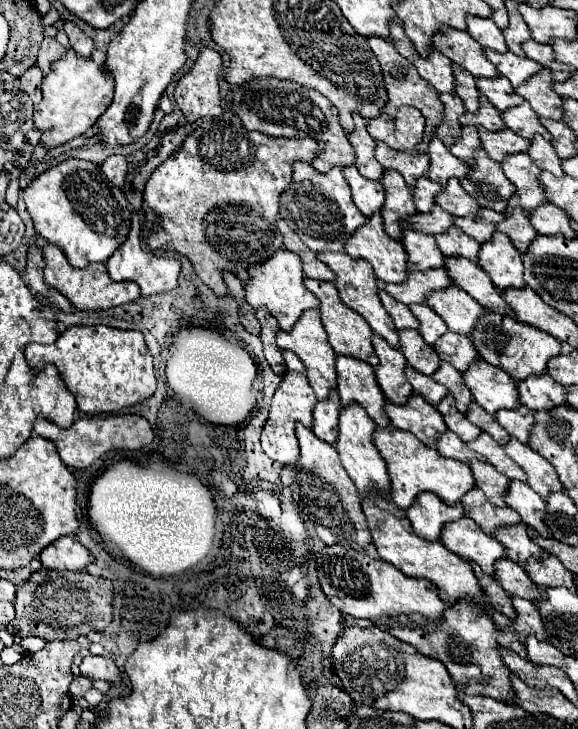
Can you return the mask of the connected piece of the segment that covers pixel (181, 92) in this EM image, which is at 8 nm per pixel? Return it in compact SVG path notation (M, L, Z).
M200 48L194 66L184 74L176 88L174 98L188 122L202 116L222 116L218 74L222 72L222 58L210 48Z

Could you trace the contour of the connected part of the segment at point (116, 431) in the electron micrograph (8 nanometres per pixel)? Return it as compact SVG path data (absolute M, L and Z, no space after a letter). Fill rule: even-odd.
M112 414L112 416L88 416L76 420L70 428L58 428L56 424L38 418L34 422L34 432L42 438L48 438L56 444L60 458L70 468L88 468L92 466L102 454L110 450L140 450L152 442L154 432L146 418L136 414Z

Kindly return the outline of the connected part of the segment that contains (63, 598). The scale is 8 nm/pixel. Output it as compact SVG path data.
M42 568L30 580L18 586L16 618L6 626L14 636L40 636L46 642L74 640L88 632L100 632L112 622L114 590L110 580L88 572L56 572Z

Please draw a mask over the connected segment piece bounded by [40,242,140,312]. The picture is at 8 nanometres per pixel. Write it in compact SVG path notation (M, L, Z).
M40 242L42 246L42 254L44 254L44 280L48 286L56 288L60 294L64 294L70 304L78 310L108 310L108 308L114 308L114 306L120 306L120 304L126 304L126 302L132 302L136 298L140 298L140 288L138 284L134 282L112 282L108 272L106 272L106 266L104 264L90 264L88 268L84 270L78 270L78 268L72 268L68 264L68 260L64 258L64 252L54 246L54 244L48 244L48 242Z

